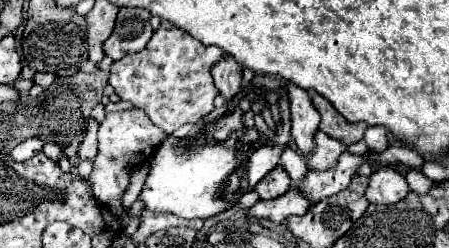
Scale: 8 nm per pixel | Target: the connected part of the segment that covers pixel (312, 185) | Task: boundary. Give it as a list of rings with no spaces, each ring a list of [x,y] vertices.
[[[347,152],[347,154],[343,154],[343,158],[339,158],[335,168],[325,170],[325,172],[309,172],[303,182],[295,184],[295,188],[303,190],[303,194],[307,194],[307,198],[315,198],[315,202],[321,198],[339,194],[341,190],[345,190],[351,184],[353,176],[357,176],[359,166],[363,162],[367,162],[369,156],[371,156],[371,152],[367,152],[363,156],[355,156],[355,154]]]

